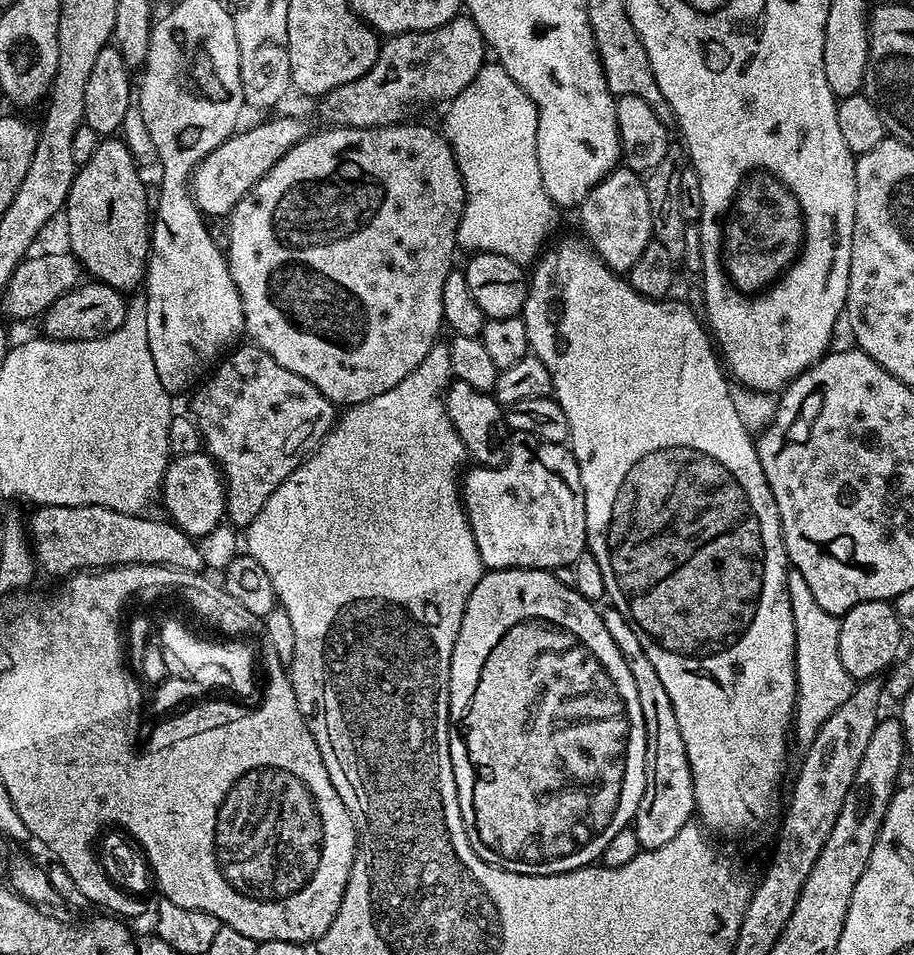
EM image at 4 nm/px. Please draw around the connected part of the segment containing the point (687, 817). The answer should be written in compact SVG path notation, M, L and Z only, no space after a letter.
M623 611L603 613L604 625L610 630L614 642L621 652L632 652L636 660L629 660L628 669L634 674L636 685L640 691L640 705L644 715L644 724L652 736L656 736L656 749L652 752L652 781L648 784L648 789L640 796L640 805L636 808L636 824L634 830L638 834L638 842L641 849L661 848L666 846L666 842L677 839L684 824L693 819L696 806L696 795L692 785L692 770L688 765L688 760L676 760L680 756L680 744L672 740L672 732L668 729L668 724L660 724L660 696L644 684L644 676L652 676L652 672L644 672L648 664L640 660L640 652L636 652L636 641L642 638L641 633L630 623L629 617Z

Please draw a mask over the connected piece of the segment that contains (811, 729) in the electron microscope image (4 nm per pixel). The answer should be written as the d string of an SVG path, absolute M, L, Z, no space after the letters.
M791 569L786 576L788 596L791 598L792 617L796 636L796 710L793 715L792 740L794 748L805 754L818 736L823 724L854 692L856 682L842 666L838 654L840 620L822 610L814 601L814 594L800 571Z

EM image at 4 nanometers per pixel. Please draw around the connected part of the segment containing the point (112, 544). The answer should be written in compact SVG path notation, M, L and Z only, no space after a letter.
M45 504L35 509L36 513L29 518L28 524L26 520L26 536L30 541L33 557L41 569L44 568L52 576L60 576L56 578L67 578L77 572L85 570L103 570L105 568L118 568L121 564L165 564L167 568L181 568L184 572L199 573L205 567L204 559L200 553L199 543L193 537L186 535L177 524L169 522L167 519L151 520L148 514L133 514L131 512L119 512L118 510L110 510L102 506L50 506Z

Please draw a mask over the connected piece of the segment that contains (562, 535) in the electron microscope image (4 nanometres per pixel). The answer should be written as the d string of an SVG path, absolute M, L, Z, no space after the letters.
M528 430L517 431L513 436L516 437L512 440L512 449L506 452L503 463L499 466L472 466L476 468L470 469L469 472L467 469L462 480L462 503L472 524L472 533L480 551L481 565L488 570L498 568L555 570L564 565L575 565L588 548L586 502L580 465L563 443L543 439Z

